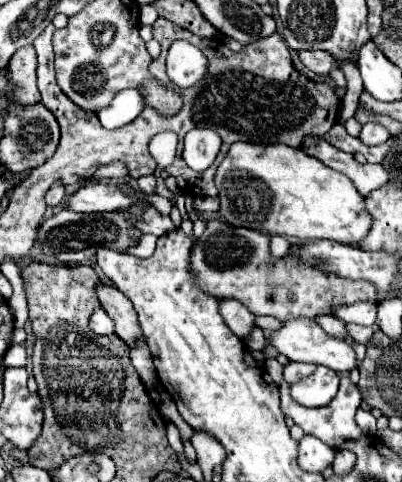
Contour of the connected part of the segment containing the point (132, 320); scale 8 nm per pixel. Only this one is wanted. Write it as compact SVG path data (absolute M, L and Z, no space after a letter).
M103 282L97 286L97 296L101 300L103 310L115 320L115 334L125 340L125 344L135 346L139 340L143 340L141 326L137 322L137 312L133 310L133 304L129 298L125 298L113 284Z

